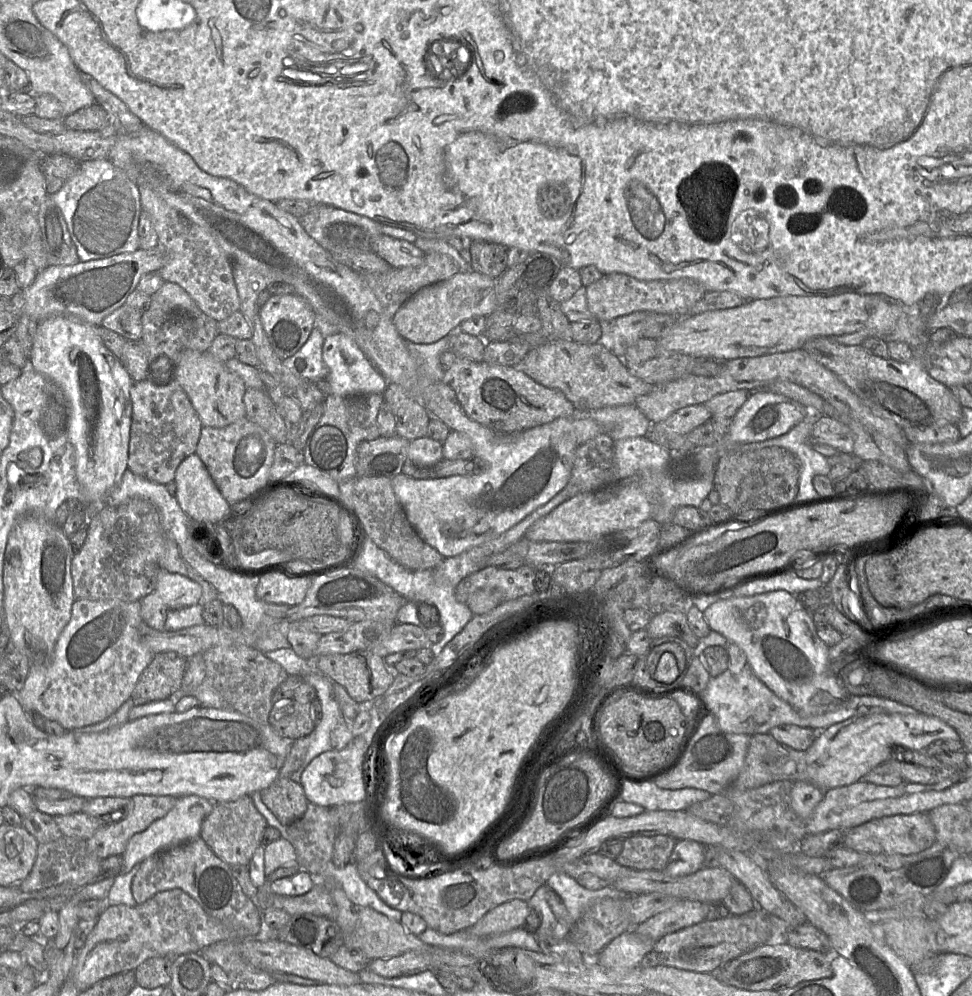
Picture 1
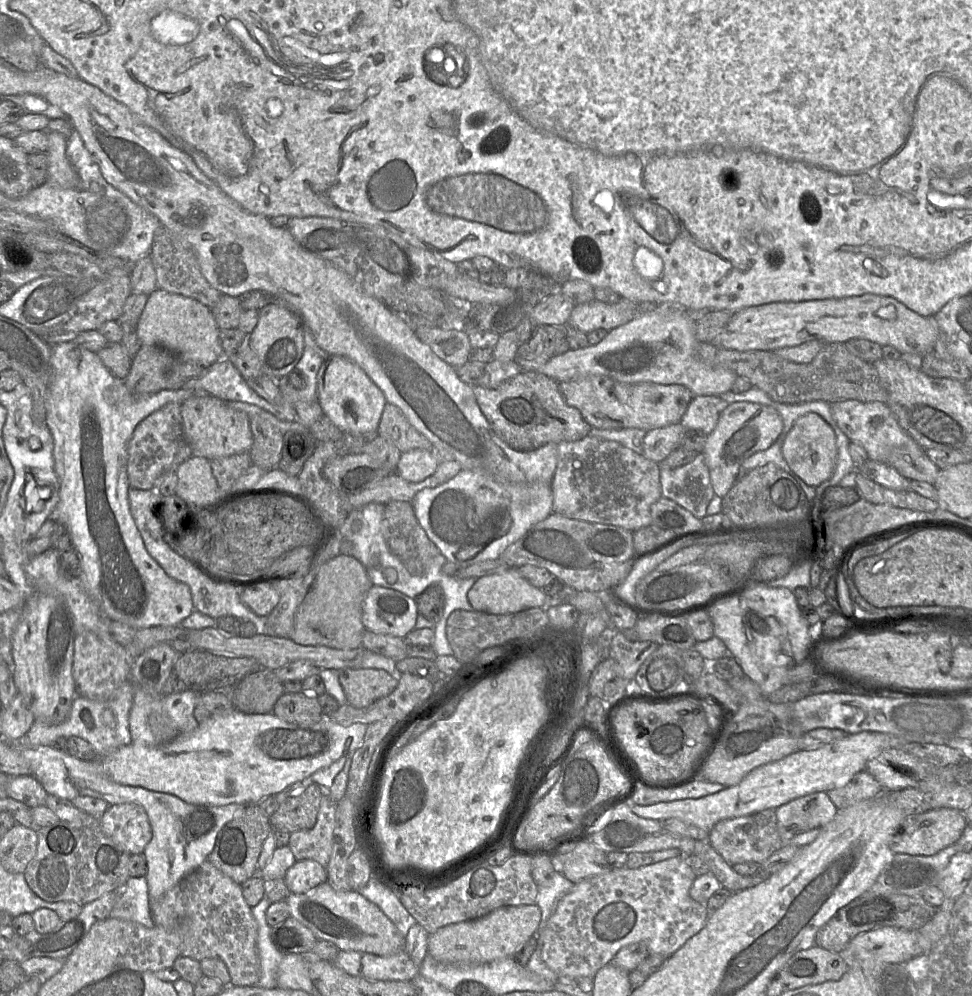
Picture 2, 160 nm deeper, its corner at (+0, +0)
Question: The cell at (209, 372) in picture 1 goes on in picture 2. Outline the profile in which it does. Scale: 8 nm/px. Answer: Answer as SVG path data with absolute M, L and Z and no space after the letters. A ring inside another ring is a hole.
M195 394L181 405L181 416L185 438L191 448L192 455L212 460L250 451L253 443L249 417L245 412L232 408L228 402L210 394Z

